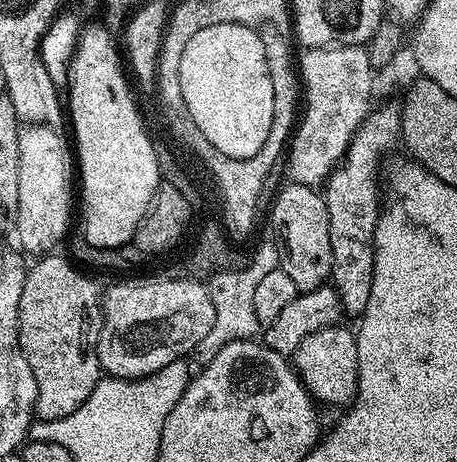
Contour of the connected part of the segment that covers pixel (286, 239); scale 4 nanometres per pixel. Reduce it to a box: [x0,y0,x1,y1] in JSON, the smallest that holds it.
[271,184,333,292]

